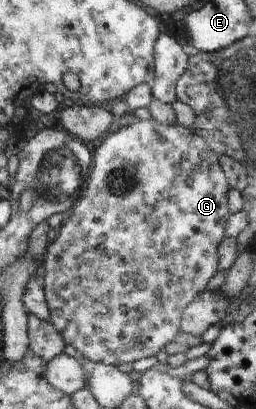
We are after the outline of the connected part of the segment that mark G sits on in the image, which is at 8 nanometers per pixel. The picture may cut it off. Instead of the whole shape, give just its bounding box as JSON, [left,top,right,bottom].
[40,118,229,366]

